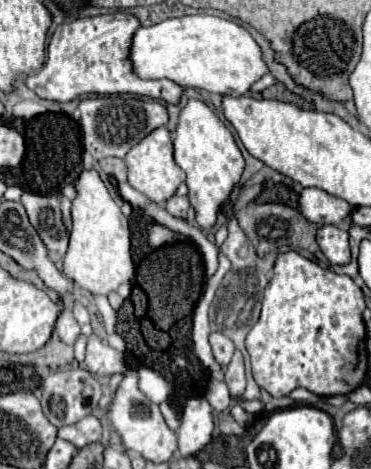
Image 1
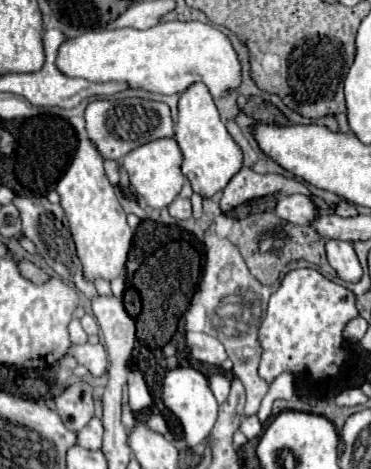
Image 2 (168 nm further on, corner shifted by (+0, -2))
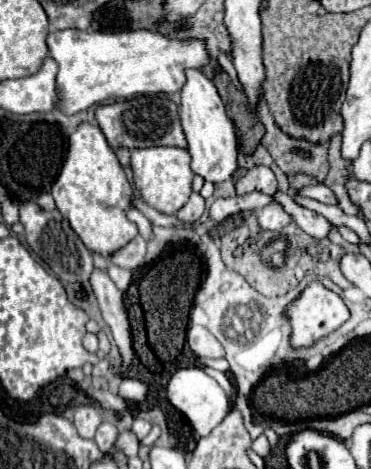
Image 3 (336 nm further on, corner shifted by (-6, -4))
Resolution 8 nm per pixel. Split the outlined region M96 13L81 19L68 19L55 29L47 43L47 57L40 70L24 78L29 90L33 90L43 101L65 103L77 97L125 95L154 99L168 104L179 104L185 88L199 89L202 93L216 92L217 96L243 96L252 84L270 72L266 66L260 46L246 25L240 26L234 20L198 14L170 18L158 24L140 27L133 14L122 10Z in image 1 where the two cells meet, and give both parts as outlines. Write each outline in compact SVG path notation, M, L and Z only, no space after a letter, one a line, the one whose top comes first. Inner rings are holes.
M122 10L96 13L81 19L68 19L55 29L47 43L47 57L40 70L24 78L29 90L43 101L65 103L77 97L125 95L179 104L185 88L167 79L142 79L134 72L132 38L140 27L133 14Z
M198 14L198 16L180 16L170 18L158 24L139 27L132 38L131 59L134 63L134 72L142 79L167 79L183 88L199 89L202 93L216 92L217 96L243 96L252 84L258 82L270 72L266 66L260 46L246 25L240 26L234 20L212 16L212 14Z

